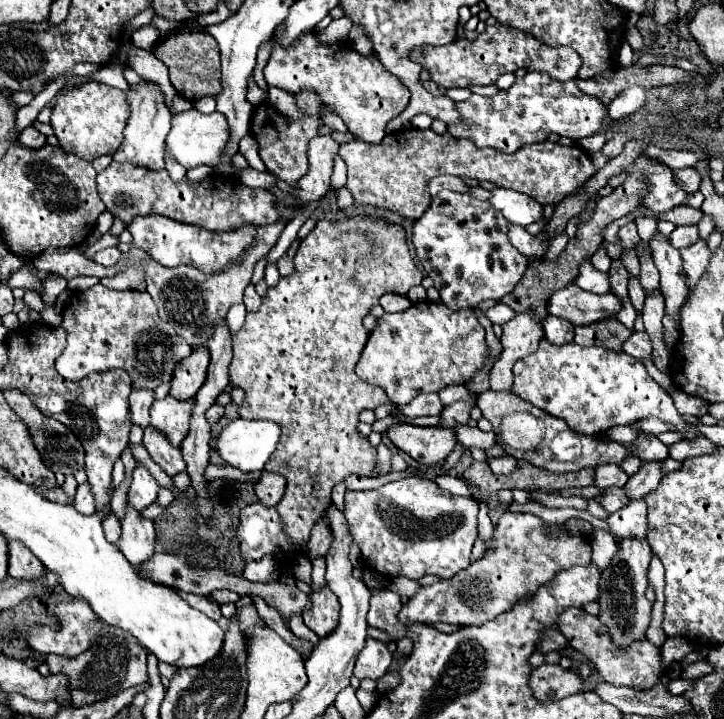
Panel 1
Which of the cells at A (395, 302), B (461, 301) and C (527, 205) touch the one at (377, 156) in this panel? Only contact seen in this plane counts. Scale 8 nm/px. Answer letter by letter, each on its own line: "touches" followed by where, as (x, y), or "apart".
A: apart
B: touches (425, 210)
C: touches (522, 192)

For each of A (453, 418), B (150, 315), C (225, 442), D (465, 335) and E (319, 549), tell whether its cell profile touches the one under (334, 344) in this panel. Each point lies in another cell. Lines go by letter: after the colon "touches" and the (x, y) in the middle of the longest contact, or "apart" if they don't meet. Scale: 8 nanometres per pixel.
A: apart
B: apart
C: touches (279, 438)
D: touches (363, 379)
E: touches (313, 526)

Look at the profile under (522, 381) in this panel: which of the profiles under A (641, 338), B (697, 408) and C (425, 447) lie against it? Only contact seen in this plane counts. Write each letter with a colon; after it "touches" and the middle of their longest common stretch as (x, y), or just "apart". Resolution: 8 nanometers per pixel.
A: touches (633, 356)
B: touches (675, 405)
C: apart

